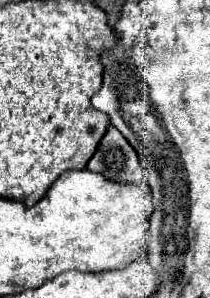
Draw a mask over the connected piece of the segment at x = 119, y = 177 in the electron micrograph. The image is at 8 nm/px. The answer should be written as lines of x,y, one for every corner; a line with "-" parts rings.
115,126
107,128
95,156
87,162
87,168
121,184
147,186
143,164
135,148

